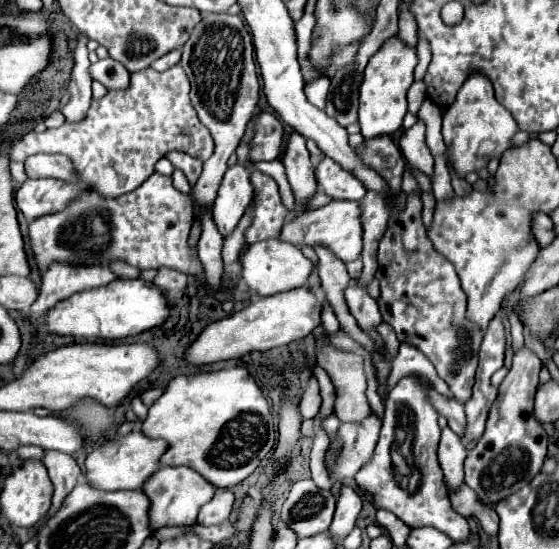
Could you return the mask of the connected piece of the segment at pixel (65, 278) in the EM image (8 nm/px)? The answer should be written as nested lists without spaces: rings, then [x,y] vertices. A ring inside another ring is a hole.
[[[55,261],[49,265],[47,273],[41,275],[41,291],[31,305],[31,319],[39,321],[57,301],[77,291],[107,285],[113,279],[111,269],[103,265],[63,265],[63,261]]]

